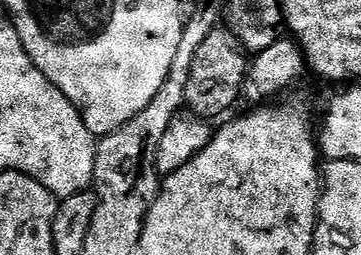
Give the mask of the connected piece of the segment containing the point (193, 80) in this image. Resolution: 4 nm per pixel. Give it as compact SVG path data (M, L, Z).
M216 29L205 37L201 49L197 49L197 57L193 57L193 69L189 73L189 85L185 85L185 107L192 116L215 121L218 115L223 115L239 99L239 94L245 91L245 84L249 79L249 59L241 50L230 31L226 29Z

